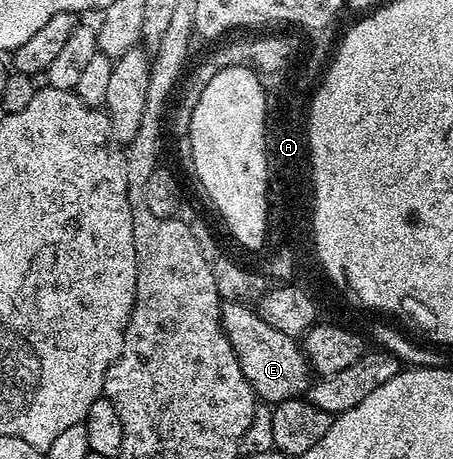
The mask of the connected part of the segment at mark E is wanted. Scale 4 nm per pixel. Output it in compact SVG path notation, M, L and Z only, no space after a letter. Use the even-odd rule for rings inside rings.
M244 302L225 303L220 310L220 325L224 327L242 372L261 401L275 406L284 400L295 399L311 388L314 373L303 347L293 337L282 334L282 330L274 330L255 307Z

